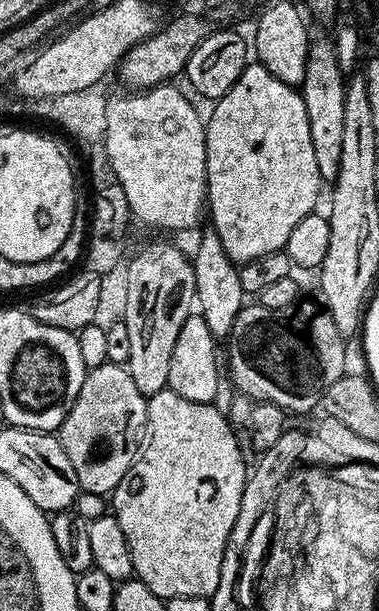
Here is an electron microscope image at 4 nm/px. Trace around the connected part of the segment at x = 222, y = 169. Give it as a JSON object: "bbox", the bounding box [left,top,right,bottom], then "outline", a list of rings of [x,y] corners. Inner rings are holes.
{"bbox":[204,62,322,265],"outline":[[[258,62],[248,63],[242,70],[238,82],[230,86],[230,90],[220,100],[211,105],[212,117],[207,117],[204,130],[204,141],[206,142],[206,170],[208,171],[208,198],[206,201],[207,211],[212,212],[210,227],[216,231],[226,254],[231,260],[236,261],[237,265],[245,264],[247,260],[262,258],[271,252],[279,252],[285,247],[287,238],[294,231],[294,226],[306,218],[307,215],[315,213],[320,200],[320,187],[322,181],[318,170],[318,161],[314,158],[314,145],[310,142],[310,118],[306,118],[306,102],[303,95],[293,85],[282,82],[266,70]]]}

